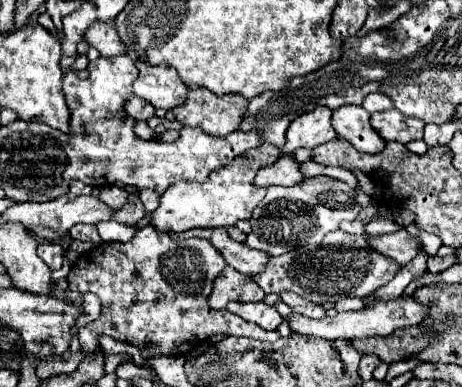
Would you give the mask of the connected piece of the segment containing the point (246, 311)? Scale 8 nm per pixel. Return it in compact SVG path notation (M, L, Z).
M253 302L253 304L227 304L227 310L237 314L239 318L247 322L259 324L263 330L277 330L277 326L283 322L281 314L275 310L275 306L267 306L265 302Z

